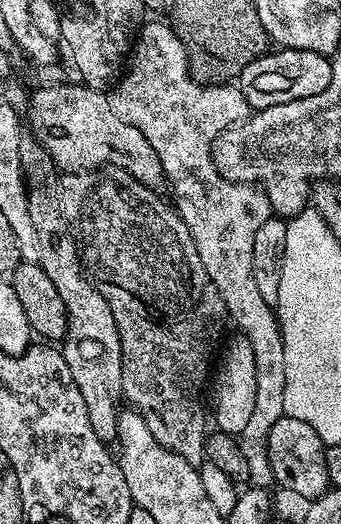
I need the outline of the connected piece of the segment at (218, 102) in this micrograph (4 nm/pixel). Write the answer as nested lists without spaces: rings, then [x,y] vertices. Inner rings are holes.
[[[158,20],[152,21],[151,24],[143,23],[139,27],[132,44],[132,55],[128,60],[128,71],[113,85],[109,97],[112,110],[116,110],[116,114],[120,114],[124,122],[136,126],[136,130],[140,130],[140,134],[148,138],[152,150],[156,150],[165,183],[168,188],[170,184],[171,190],[174,191],[173,207],[188,226],[196,250],[200,254],[200,262],[204,262],[204,270],[208,278],[212,278],[229,319],[232,324],[234,320],[235,326],[238,327],[235,329],[245,336],[252,346],[252,354],[256,358],[256,407],[237,441],[244,450],[244,458],[248,458],[249,483],[254,486],[273,485],[274,474],[268,460],[266,439],[272,426],[284,414],[284,342],[282,331],[278,329],[275,309],[268,302],[264,302],[264,298],[260,298],[260,290],[256,290],[256,278],[252,274],[252,246],[256,242],[256,230],[260,230],[264,222],[272,219],[272,209],[270,199],[261,187],[225,180],[216,170],[212,151],[218,133],[225,128],[233,128],[251,115],[250,103],[233,83],[199,84],[190,74],[186,47],[182,45],[182,40],[174,33],[169,23],[161,24]]]

